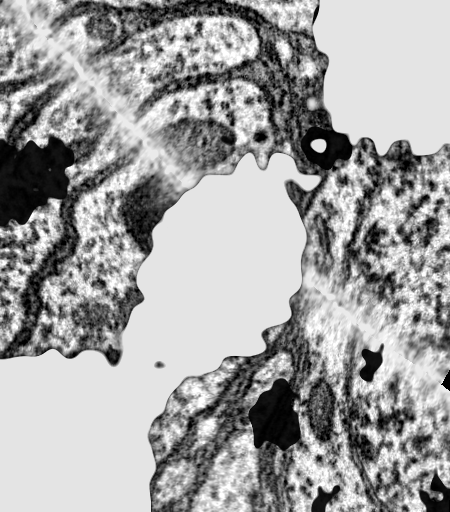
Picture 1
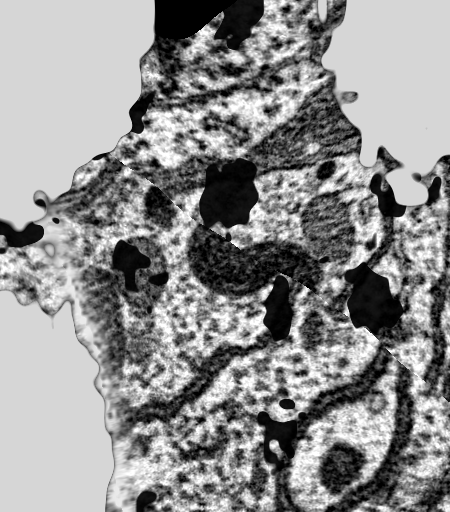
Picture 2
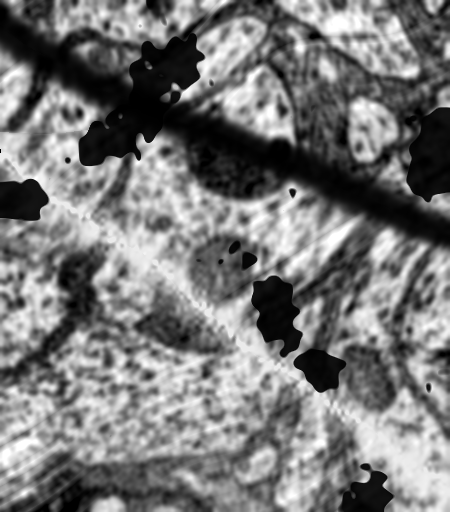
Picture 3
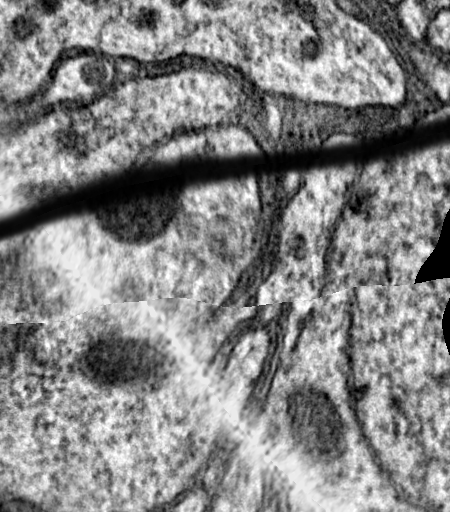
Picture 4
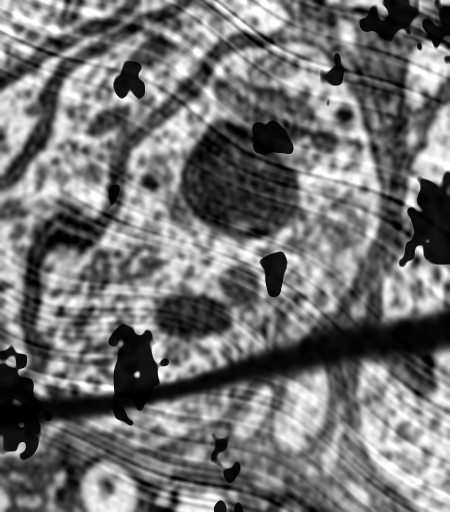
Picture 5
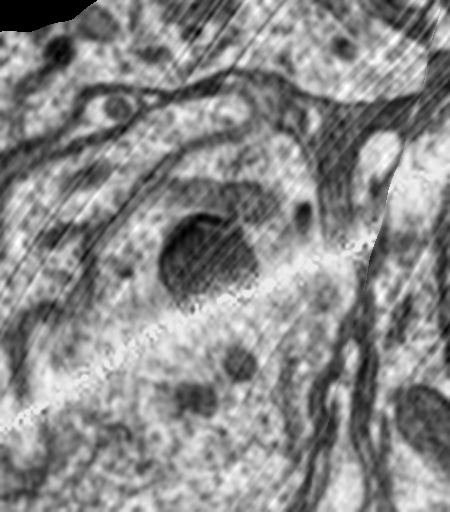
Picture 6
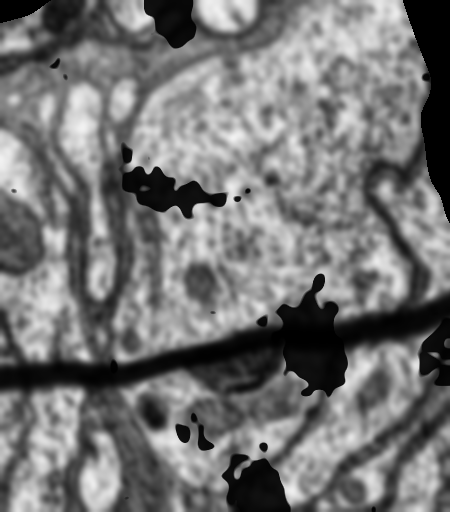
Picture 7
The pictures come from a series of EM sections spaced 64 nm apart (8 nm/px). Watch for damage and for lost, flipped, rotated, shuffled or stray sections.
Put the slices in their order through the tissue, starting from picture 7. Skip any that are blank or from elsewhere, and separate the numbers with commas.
7, 6, 5, 4, 3, 2, 1

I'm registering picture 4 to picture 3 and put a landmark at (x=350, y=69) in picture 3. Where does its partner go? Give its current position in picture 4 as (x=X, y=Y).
(x=329, y=111)

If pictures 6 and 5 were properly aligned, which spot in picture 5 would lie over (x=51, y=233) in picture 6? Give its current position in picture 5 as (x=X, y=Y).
(x=93, y=120)

